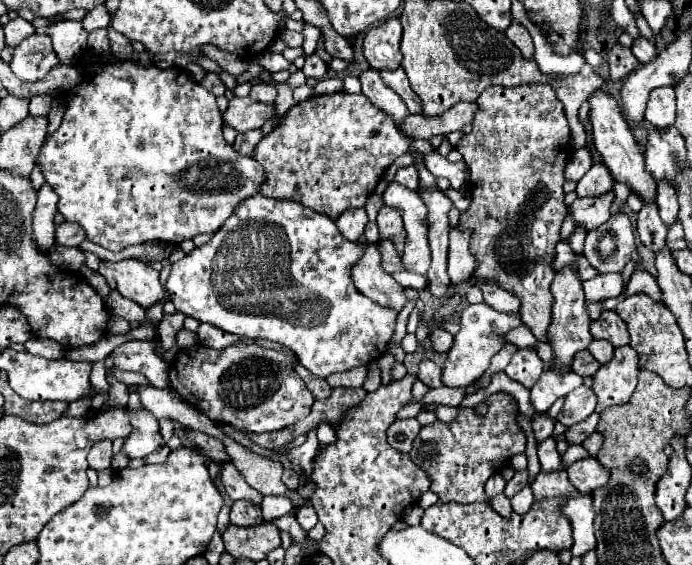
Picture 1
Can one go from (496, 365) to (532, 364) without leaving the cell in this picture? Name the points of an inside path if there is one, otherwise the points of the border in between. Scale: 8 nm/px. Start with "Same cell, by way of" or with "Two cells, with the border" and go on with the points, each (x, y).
Two cells, with the border (505, 371), (506, 367), (508, 366), (508, 363), (510, 363), (512, 357), (518, 352), (519, 349)

